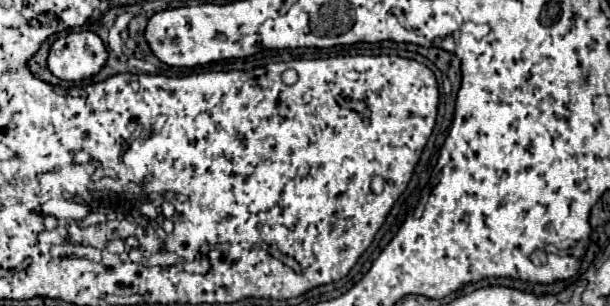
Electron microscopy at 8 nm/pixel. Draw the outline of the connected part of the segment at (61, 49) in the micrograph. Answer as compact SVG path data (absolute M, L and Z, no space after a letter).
M70 32L50 46L48 68L60 80L78 82L98 74L106 58L108 52L98 34Z

